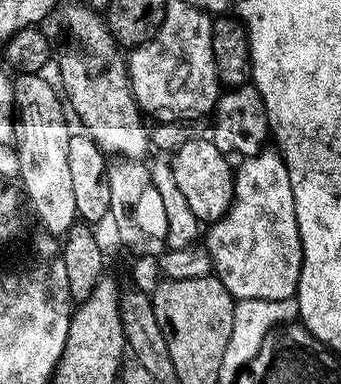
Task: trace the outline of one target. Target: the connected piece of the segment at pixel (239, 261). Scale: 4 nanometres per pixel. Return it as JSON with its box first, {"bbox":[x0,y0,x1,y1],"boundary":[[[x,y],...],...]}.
{"bbox":[206,147,302,302],"boundary":[[[265,147],[261,153],[256,153],[253,157],[243,158],[234,169],[234,195],[232,196],[232,206],[228,209],[228,214],[222,219],[211,222],[206,229],[208,240],[206,246],[209,255],[212,257],[215,276],[219,277],[221,283],[230,291],[230,295],[237,302],[241,301],[285,301],[295,297],[298,279],[302,271],[302,239],[298,235],[298,215],[294,211],[294,190],[290,188],[290,175],[286,171],[286,163],[280,157],[275,148]]]}

